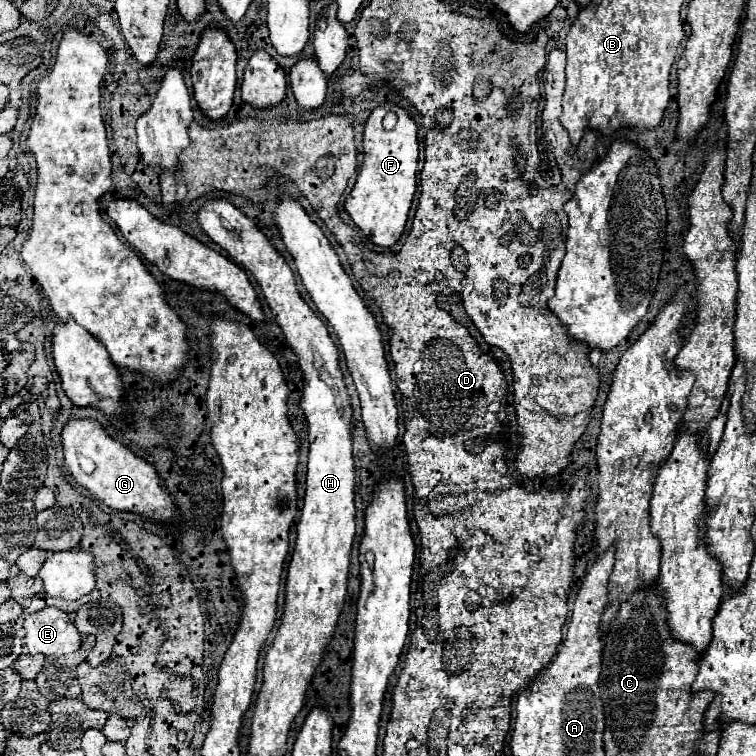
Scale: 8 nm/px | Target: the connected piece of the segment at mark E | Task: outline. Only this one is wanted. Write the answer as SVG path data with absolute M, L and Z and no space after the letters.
M45 607L37 613L27 615L27 619L23 621L23 629L23 641L29 649L29 655L61 657L67 653L75 653L83 639L69 615L55 607Z

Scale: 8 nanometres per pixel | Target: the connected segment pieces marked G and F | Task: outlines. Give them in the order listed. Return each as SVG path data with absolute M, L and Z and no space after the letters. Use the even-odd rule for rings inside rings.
M71 415L61 431L61 447L67 469L75 483L101 499L107 507L119 511L133 511L163 523L171 523L175 519L171 513L173 499L169 499L169 493L157 477L157 471L153 471L153 465L133 455L119 441L113 441L97 423L97 419Z
M389 101L375 107L365 123L363 165L355 187L345 199L345 211L355 221L355 225L373 243L381 247L391 247L405 229L413 193L417 189L417 157L419 157L417 125L409 115L409 111ZM387 111L395 111L399 117L395 129L391 131L385 131L381 127L381 119L385 117Z

